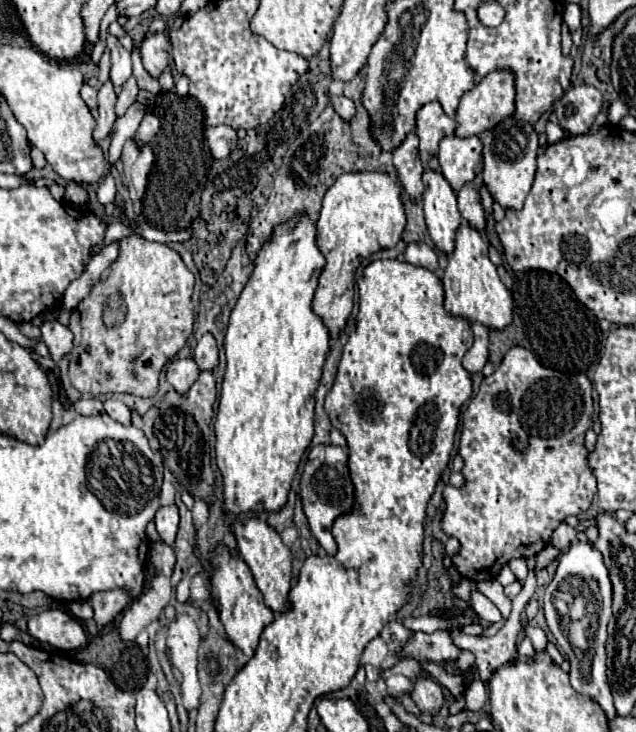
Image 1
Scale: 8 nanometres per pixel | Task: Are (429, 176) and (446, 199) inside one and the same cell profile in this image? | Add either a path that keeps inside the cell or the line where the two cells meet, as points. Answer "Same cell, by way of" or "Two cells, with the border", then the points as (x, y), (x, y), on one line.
Same cell, by way of (443, 184)

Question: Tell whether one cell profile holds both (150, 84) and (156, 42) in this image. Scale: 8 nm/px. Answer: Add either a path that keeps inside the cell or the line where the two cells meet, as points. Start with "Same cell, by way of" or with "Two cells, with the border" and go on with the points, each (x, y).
Two cells, with the border (141, 41), (140, 55), (143, 66), (146, 68), (146, 71), (148, 71), (148, 73), (152, 75), (152, 77), (158, 78)

